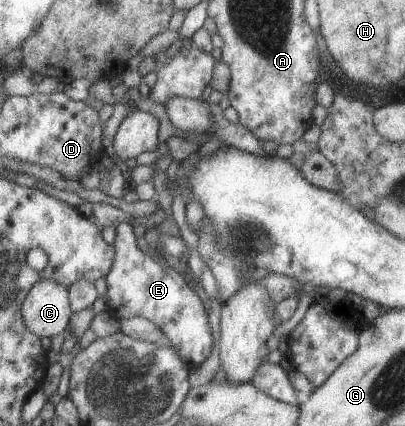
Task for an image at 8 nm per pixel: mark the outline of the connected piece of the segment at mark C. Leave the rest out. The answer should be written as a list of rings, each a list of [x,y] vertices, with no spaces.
[[[55,279],[39,281],[24,304],[28,325],[42,338],[64,333],[73,313],[70,288]]]

